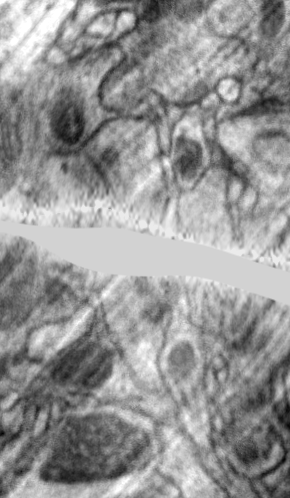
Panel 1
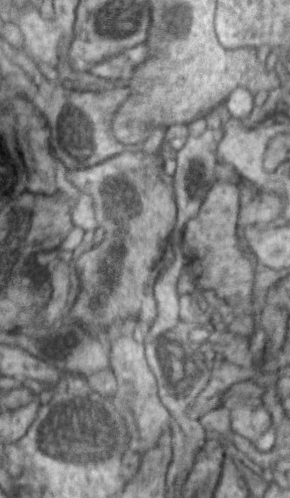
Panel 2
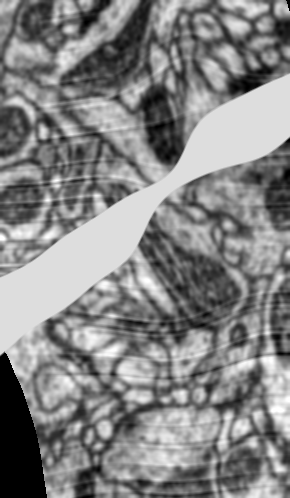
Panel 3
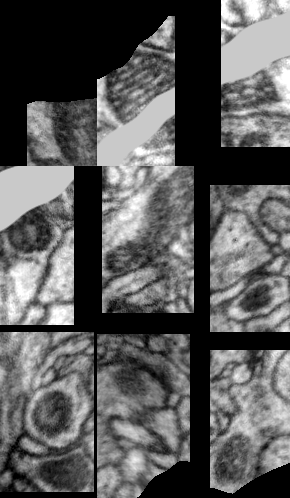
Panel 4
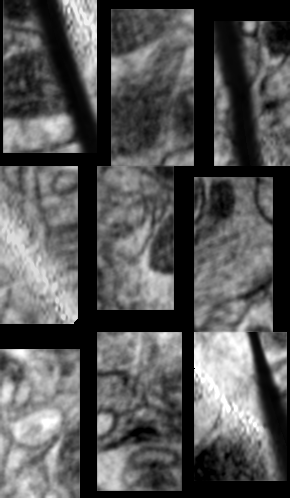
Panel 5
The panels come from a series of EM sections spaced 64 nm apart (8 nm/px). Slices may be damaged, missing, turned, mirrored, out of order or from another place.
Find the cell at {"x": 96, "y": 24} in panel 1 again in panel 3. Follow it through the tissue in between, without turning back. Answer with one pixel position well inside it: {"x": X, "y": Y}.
{"x": 241, "y": 426}

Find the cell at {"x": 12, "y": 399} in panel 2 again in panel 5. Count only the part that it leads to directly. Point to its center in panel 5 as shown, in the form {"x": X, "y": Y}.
{"x": 136, "y": 215}

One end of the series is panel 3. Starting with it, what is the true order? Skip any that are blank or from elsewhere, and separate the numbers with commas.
3, 4, 1, 5, 2

